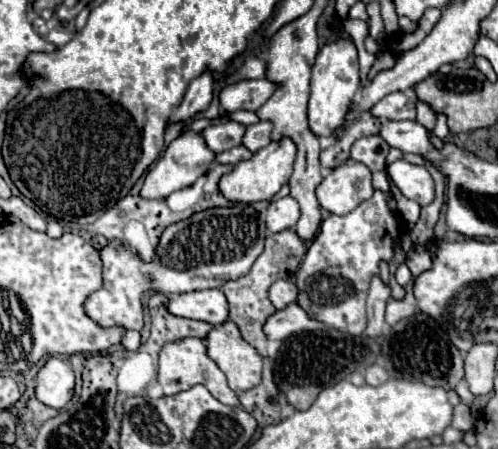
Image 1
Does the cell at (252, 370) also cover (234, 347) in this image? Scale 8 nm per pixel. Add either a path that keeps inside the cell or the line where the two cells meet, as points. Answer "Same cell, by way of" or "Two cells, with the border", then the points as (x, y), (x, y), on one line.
Same cell, by way of (238, 362)

